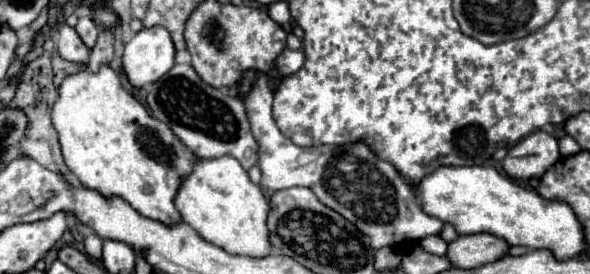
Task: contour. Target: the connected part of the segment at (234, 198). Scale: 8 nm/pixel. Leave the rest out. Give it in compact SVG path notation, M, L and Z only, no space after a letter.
M230 156L222 158L200 158L192 166L190 174L186 174L180 182L180 188L174 196L174 206L178 208L184 222L190 222L190 226L208 242L214 242L216 246L222 246L226 252L242 254L242 256L254 256L262 258L270 254L272 244L268 242L268 228L266 228L266 216L270 210L268 200L264 198L260 186L252 184L248 178L248 172L242 170L240 162Z

